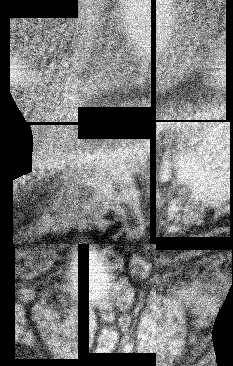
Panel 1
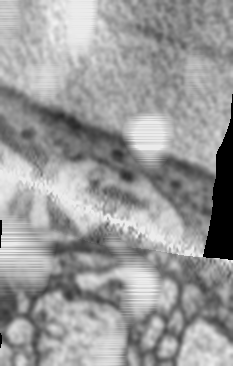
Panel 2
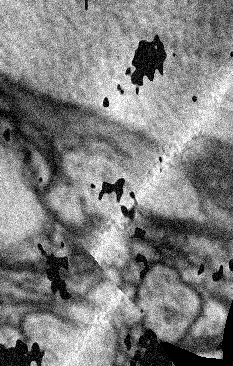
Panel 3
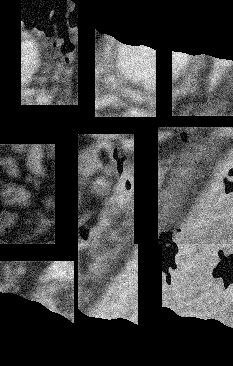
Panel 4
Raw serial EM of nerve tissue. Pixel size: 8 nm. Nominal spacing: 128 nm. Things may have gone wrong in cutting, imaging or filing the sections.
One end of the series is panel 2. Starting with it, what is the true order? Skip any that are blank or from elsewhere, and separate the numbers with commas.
2, 4, 3, 1

